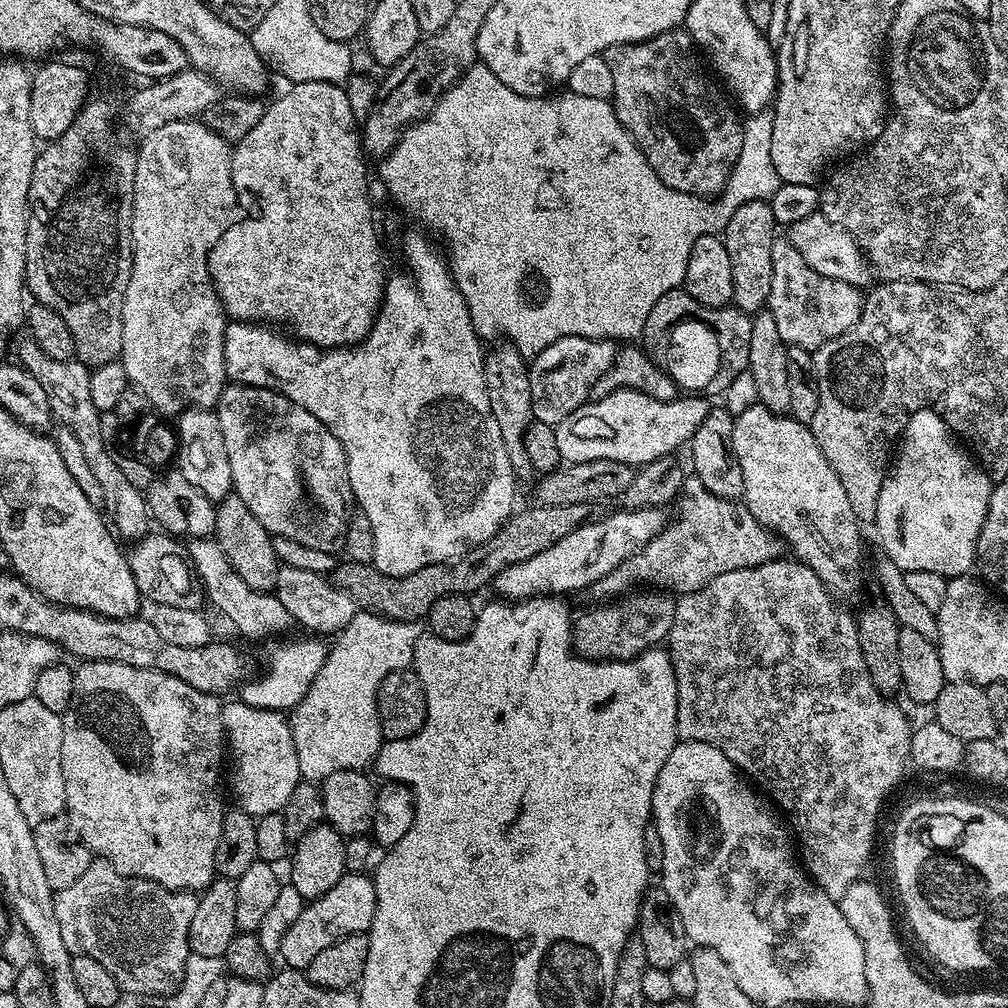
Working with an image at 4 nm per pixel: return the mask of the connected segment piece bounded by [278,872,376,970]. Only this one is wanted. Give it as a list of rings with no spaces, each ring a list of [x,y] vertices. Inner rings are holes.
[[[362,872],[345,874],[341,880],[334,882],[334,886],[330,886],[330,890],[326,890],[326,894],[305,903],[302,914],[298,914],[294,926],[290,926],[282,938],[279,959],[284,959],[283,963],[289,968],[308,969],[310,962],[314,962],[314,958],[320,951],[326,950],[326,946],[334,946],[334,942],[350,934],[367,933],[374,922],[375,909],[373,877]]]

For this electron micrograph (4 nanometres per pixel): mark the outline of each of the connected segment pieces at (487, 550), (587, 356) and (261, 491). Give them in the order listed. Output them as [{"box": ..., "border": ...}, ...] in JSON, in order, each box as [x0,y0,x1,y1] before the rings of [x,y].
[{"box":[330,504,589,621],"border":[[[571,504],[570,506],[535,506],[513,511],[508,521],[486,542],[474,546],[469,552],[450,558],[446,562],[434,562],[425,568],[414,570],[414,574],[391,576],[382,574],[372,564],[359,564],[345,559],[337,563],[331,572],[330,579],[350,598],[354,598],[357,609],[381,616],[387,620],[423,621],[427,617],[430,606],[438,602],[438,598],[446,598],[446,594],[458,594],[471,597],[472,592],[480,592],[491,585],[506,566],[514,566],[518,562],[526,562],[526,558],[534,558],[534,554],[542,554],[554,542],[566,538],[570,530],[589,519],[589,505]]]},{"box":[528,336,617,426],"border":[[[567,336],[558,338],[558,342],[531,357],[528,373],[534,419],[555,426],[574,414],[574,410],[589,403],[594,382],[598,382],[598,378],[610,370],[616,361],[617,351],[617,345],[610,340]]]},{"box":[216,383,354,553],"border":[[[229,383],[216,403],[218,426],[222,426],[222,442],[226,442],[226,458],[230,458],[230,474],[235,495],[250,506],[250,514],[262,522],[273,536],[294,538],[302,546],[335,553],[344,543],[348,523],[354,515],[352,487],[344,448],[330,430],[310,410],[302,410],[290,398],[269,388]]]}]

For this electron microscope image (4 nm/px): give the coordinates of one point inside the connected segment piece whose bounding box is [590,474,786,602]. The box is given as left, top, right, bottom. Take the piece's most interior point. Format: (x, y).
(711, 535)

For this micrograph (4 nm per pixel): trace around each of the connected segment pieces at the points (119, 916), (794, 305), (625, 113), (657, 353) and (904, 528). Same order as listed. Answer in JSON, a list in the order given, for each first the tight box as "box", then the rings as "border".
[{"box":[54,858,197,996],"border":[[[94,858],[78,882],[54,895],[54,914],[62,926],[66,950],[102,962],[118,982],[121,993],[132,996],[171,995],[183,980],[190,953],[188,935],[197,897],[146,878],[124,876],[109,860]]]},{"box":[766,238,864,350],"border":[[[778,238],[774,250],[770,250],[770,298],[766,308],[774,314],[785,344],[815,350],[856,325],[864,309],[864,296],[852,284],[810,270],[790,241]]]},{"box":[603,31,744,196],"border":[[[687,31],[663,32],[637,44],[615,44],[603,53],[603,57],[614,78],[611,102],[618,114],[618,122],[622,122],[625,130],[632,135],[661,182],[691,196],[719,196],[742,154],[744,124],[741,117],[736,117],[737,109],[722,91],[721,85],[711,84],[704,77],[704,68],[700,65],[701,57]]]},{"box":[642,287,752,398],"border":[[[683,287],[672,288],[654,302],[654,310],[650,310],[650,318],[646,318],[642,344],[652,361],[676,383],[677,389],[705,398],[719,397],[748,367],[751,325],[752,316],[738,307],[707,308],[690,298]]]},{"box":[874,408,993,578],"border":[[[923,408],[911,413],[903,425],[894,463],[885,471],[882,490],[878,494],[874,527],[880,535],[879,547],[892,559],[894,566],[901,568],[904,573],[910,570],[931,570],[933,574],[949,578],[971,573],[976,563],[978,534],[986,518],[993,487],[993,481],[965,451],[947,422],[934,409]]]}]

